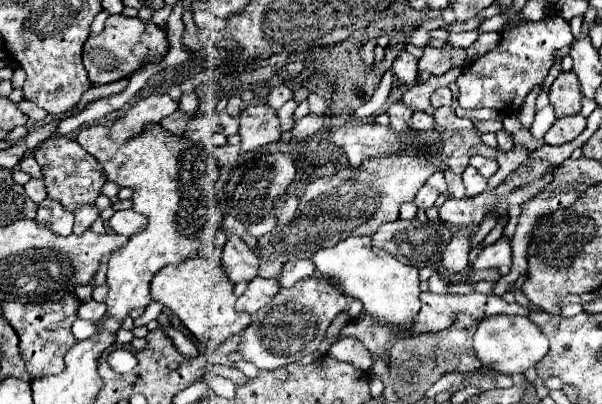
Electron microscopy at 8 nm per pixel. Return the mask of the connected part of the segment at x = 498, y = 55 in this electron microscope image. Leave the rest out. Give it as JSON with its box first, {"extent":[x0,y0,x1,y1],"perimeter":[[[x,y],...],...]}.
{"extent":[456,16,574,112],"perimeter":[[[550,16],[550,18],[544,18],[540,22],[528,22],[528,24],[520,24],[518,28],[514,30],[508,30],[508,32],[502,32],[502,40],[498,42],[498,46],[490,52],[486,52],[484,56],[476,58],[474,64],[466,66],[464,72],[458,76],[456,84],[460,88],[460,96],[458,96],[458,102],[462,108],[492,108],[492,110],[498,110],[498,112],[512,112],[512,110],[518,110],[522,104],[524,104],[524,98],[526,94],[534,88],[534,86],[540,86],[548,74],[548,70],[552,68],[554,64],[554,52],[562,46],[570,46],[574,42],[574,36],[570,32],[570,24],[560,18],[560,16]]]}

